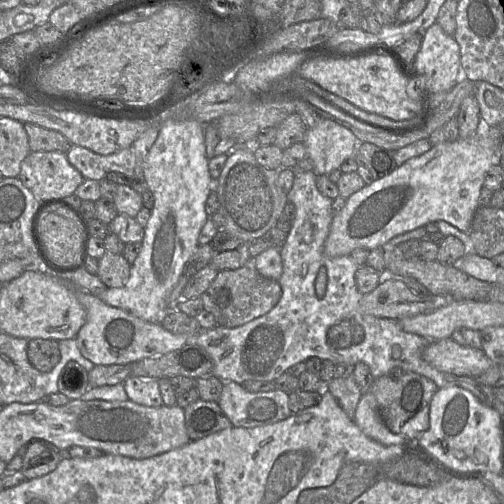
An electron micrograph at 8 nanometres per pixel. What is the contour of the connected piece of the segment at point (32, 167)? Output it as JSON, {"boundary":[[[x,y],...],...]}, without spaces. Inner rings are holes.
{"boundary":[[[31,151],[22,161],[18,176],[23,185],[39,200],[51,197],[68,197],[85,180],[70,164],[66,153],[59,151]]]}

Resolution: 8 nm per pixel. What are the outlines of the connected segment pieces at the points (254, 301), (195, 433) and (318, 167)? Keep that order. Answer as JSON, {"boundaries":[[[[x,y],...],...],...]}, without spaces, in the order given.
{"boundaries":[[[[251,257],[236,270],[219,271],[208,289],[200,296],[204,309],[212,313],[217,326],[234,328],[244,325],[272,310],[282,296],[282,288],[277,280],[263,277]]],[[[199,398],[184,408],[184,411],[186,430],[192,441],[233,426],[218,402]]],[[[322,119],[308,129],[302,143],[317,176],[339,169],[345,160],[357,154],[359,144],[351,130],[332,119]]]]}

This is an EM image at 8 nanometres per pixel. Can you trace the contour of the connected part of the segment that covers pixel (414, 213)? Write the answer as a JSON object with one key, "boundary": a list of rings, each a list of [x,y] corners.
{"boundary":[[[490,131],[432,146],[426,153],[407,160],[387,176],[365,185],[348,197],[343,209],[333,217],[324,244],[324,254],[335,258],[350,255],[357,248],[371,251],[384,246],[397,235],[441,220],[460,231],[469,232],[474,215],[480,207],[479,197],[484,178],[495,163],[498,163],[498,155]]]}

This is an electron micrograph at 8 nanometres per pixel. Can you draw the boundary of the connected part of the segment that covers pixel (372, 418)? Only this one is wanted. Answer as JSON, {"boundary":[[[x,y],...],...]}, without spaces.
{"boundary":[[[370,391],[361,397],[354,417],[359,429],[370,439],[384,445],[405,445],[408,440],[392,433],[381,419],[376,398]]]}

